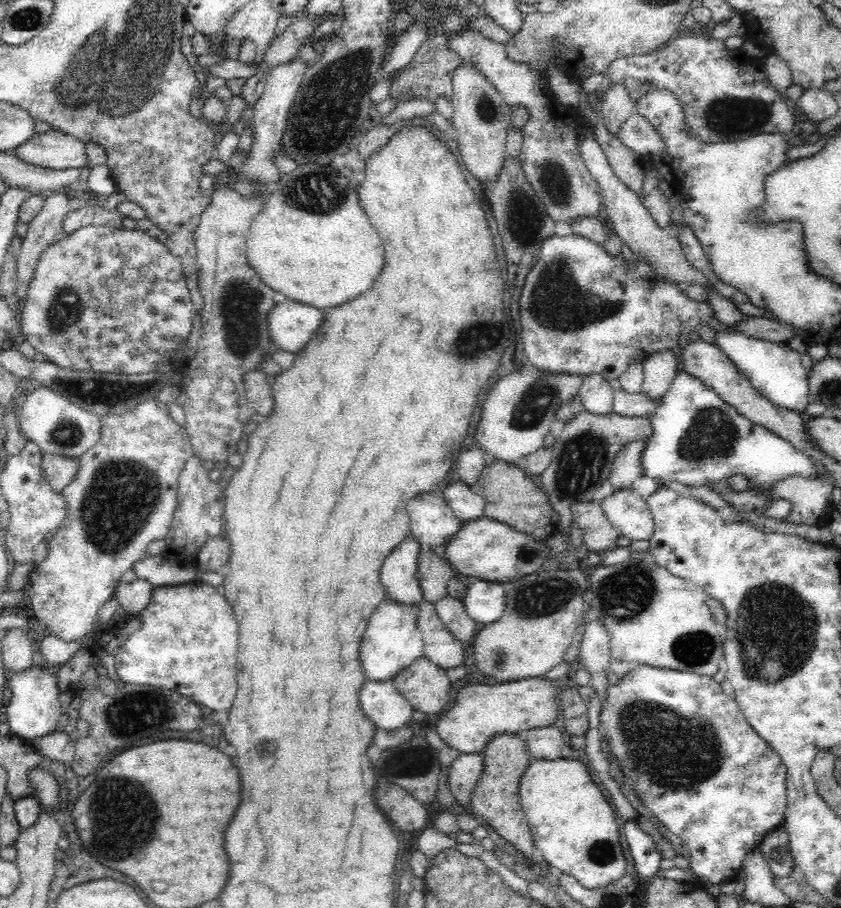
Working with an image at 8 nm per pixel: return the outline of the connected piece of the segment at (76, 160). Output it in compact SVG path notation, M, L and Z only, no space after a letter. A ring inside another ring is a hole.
M48 130L32 135L13 152L22 162L54 170L81 169L87 171L86 143L67 133Z

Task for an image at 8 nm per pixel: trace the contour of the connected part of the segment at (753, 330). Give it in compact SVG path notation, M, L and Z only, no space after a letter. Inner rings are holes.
M745 316L742 322L729 326L728 329L779 344L787 342L796 336L796 330L790 325L780 323L776 319L755 316Z

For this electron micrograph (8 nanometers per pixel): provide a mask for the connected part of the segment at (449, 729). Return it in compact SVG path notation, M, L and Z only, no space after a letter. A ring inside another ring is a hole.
M544 677L518 679L497 685L472 684L459 690L454 706L440 714L436 732L448 747L456 748L461 754L474 754L482 753L496 734L525 735L529 730L560 723L556 685L557 682Z

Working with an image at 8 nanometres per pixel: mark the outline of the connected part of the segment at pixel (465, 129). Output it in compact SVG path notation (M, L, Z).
M464 63L452 72L453 127L458 131L460 154L466 168L482 184L494 182L506 158L506 133L510 128L510 108L491 82L472 65Z

